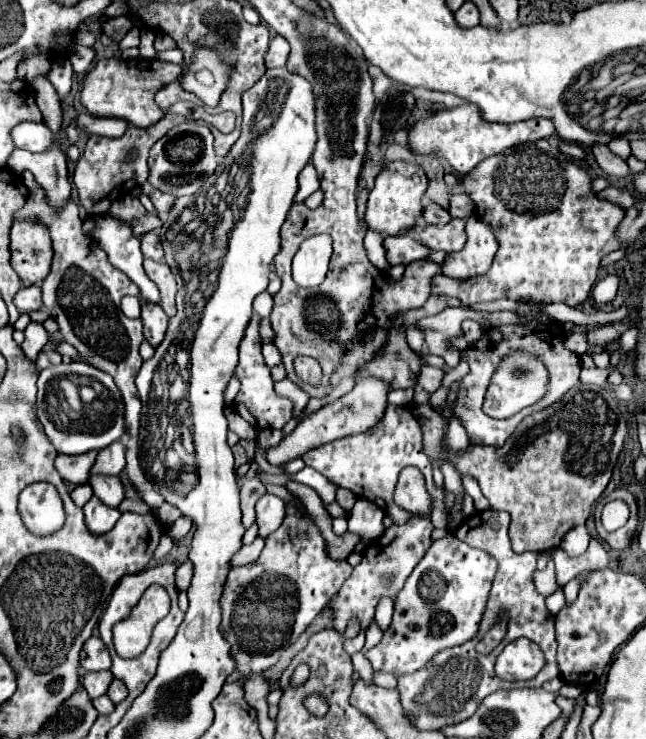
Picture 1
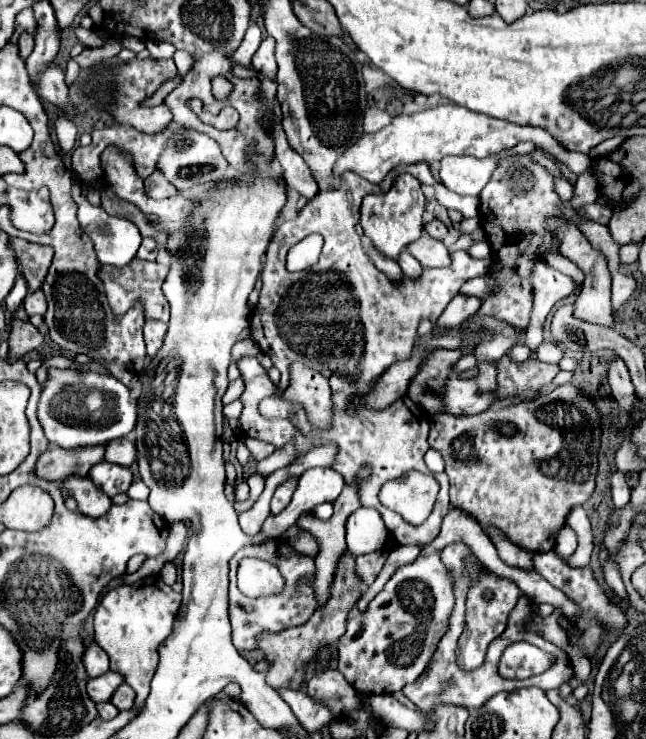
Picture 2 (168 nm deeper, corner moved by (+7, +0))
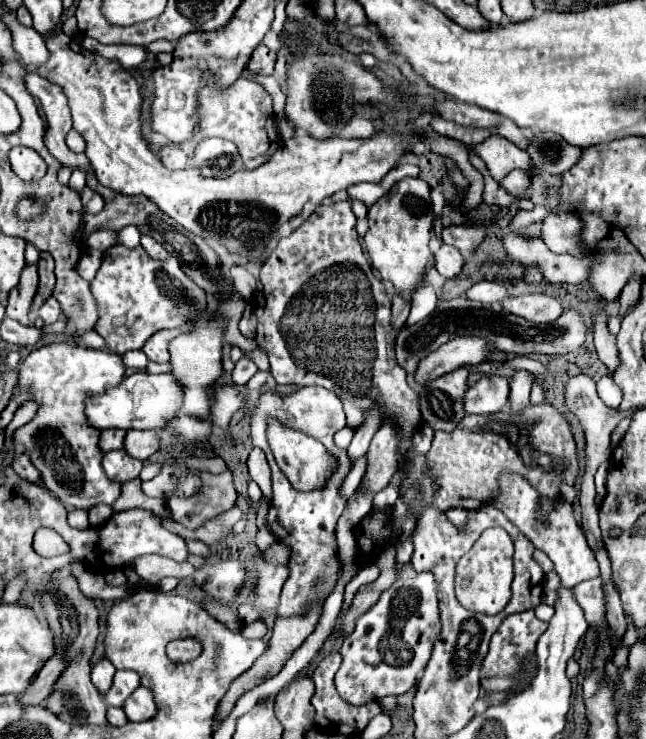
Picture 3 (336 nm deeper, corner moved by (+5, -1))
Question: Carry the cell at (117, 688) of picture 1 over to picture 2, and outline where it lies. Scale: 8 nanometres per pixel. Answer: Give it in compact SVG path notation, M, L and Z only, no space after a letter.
M122 683L122 685L116 689L116 695L112 695L110 701L112 701L118 709L130 709L132 703L134 703L134 697L136 697L136 693L132 691L132 687L126 685L126 683Z

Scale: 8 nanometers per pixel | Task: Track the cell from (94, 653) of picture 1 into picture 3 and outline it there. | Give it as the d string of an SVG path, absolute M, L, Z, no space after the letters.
M100 660L98 664L94 664L92 668L92 684L96 686L96 690L104 696L108 690L110 690L110 684L112 684L112 676L114 676L116 668L112 666L110 660Z

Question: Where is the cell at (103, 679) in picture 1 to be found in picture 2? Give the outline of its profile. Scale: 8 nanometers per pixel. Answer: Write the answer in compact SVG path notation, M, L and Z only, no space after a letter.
M106 671L100 677L92 677L88 679L88 695L94 699L94 703L100 701L110 701L112 693L116 691L116 687L122 683L122 675L114 673L114 671Z

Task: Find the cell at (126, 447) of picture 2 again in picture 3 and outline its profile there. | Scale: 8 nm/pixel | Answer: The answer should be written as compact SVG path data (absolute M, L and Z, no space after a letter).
M128 430L124 448L128 450L130 456L148 460L154 452L158 452L162 446L162 438L156 430Z

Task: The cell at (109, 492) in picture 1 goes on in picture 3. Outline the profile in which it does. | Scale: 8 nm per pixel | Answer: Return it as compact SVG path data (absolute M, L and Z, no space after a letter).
M114 450L114 452L104 454L102 466L110 478L118 482L126 482L140 474L142 460L134 460L132 456L128 456L126 450Z

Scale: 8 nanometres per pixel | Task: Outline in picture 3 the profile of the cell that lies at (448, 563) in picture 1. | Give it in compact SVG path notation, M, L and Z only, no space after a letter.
M430 572L402 576L356 620L354 632L344 638L340 648L344 660L334 678L338 694L350 704L366 704L390 694L408 692L422 674L422 668L426 668L426 660L430 660L438 630L440 614L434 576Z

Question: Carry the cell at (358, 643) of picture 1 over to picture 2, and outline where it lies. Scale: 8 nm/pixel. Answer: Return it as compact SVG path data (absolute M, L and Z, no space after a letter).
M410 471L400 479L384 483L380 503L402 515L410 525L420 525L432 513L438 495L438 481L430 475Z

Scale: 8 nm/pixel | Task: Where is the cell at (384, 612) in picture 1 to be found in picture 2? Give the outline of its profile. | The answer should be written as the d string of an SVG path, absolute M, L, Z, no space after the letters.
M382 548L367 555L361 555L356 558L356 572L365 586L370 586L386 562L386 555L389 554L389 549Z

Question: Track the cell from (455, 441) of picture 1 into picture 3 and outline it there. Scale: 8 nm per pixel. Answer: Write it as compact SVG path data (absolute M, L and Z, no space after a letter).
M502 376L482 378L468 388L464 396L464 408L468 414L494 414L506 410L508 404L508 380Z

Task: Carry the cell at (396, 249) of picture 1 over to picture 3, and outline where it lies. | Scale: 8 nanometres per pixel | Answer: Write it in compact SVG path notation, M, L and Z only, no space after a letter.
M442 246L436 252L436 270L444 276L444 278L456 278L460 276L464 266L464 258L462 254L454 248L454 246Z

